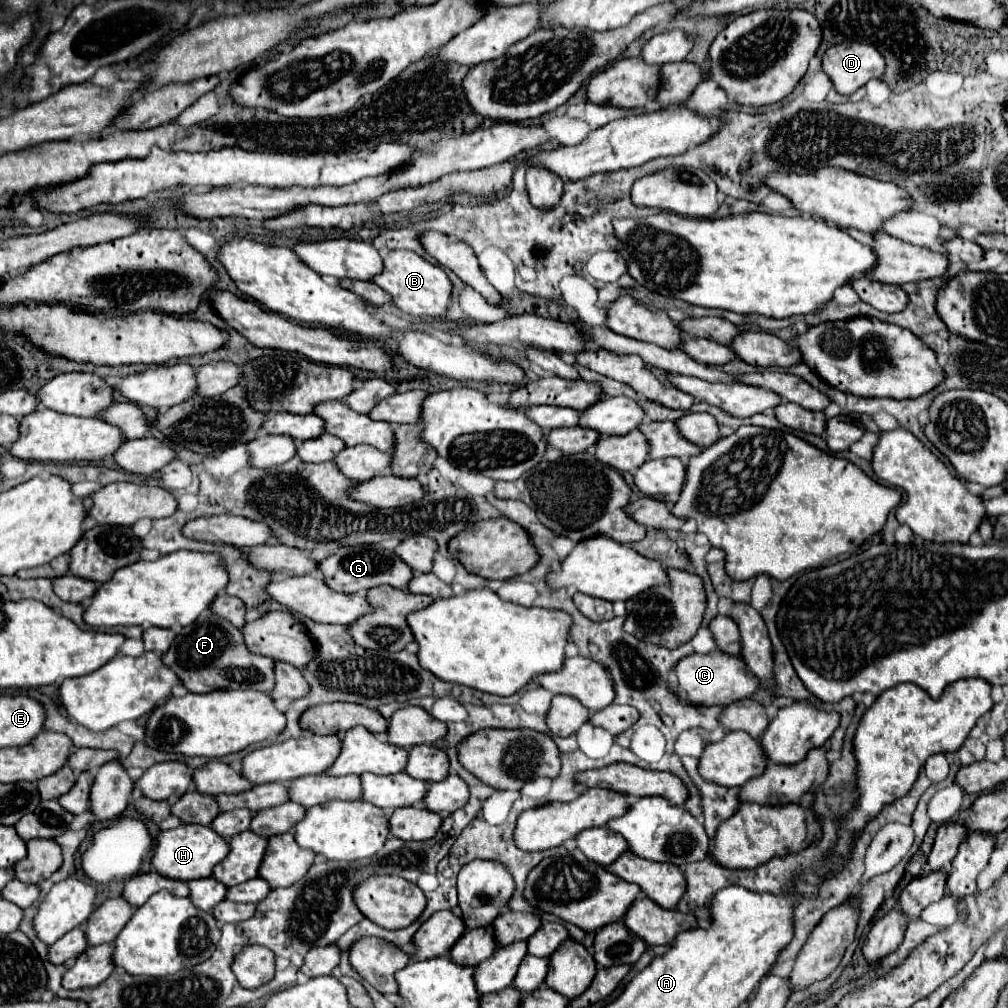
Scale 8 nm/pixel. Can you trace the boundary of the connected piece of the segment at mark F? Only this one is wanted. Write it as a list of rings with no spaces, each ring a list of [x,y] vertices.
[[[209,610],[201,612],[193,624],[181,628],[173,640],[173,646],[163,654],[161,660],[177,674],[183,688],[193,694],[201,694],[203,684],[211,690],[251,688],[269,692],[273,688],[273,660],[251,654],[243,642],[241,630],[223,618],[209,614]]]

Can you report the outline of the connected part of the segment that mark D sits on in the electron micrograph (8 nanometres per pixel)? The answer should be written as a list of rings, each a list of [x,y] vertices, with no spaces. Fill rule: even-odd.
[[[841,42],[823,54],[823,70],[839,94],[853,94],[871,78],[883,76],[885,58],[871,44]]]

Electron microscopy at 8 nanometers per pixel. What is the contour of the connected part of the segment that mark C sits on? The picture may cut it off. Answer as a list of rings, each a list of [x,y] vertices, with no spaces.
[[[719,650],[711,654],[689,654],[689,658],[681,658],[681,662],[677,662],[673,668],[673,674],[677,676],[677,686],[673,692],[681,702],[693,706],[727,706],[729,702],[751,696],[759,688],[757,678],[745,670],[745,664],[739,656],[721,654]]]

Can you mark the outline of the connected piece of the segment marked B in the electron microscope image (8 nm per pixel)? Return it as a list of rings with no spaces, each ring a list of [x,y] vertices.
[[[391,250],[383,258],[383,272],[373,278],[373,282],[383,288],[393,304],[411,314],[411,316],[433,316],[433,318],[443,318],[447,314],[447,308],[451,304],[451,282],[443,268],[429,264],[415,252],[405,252],[405,250]]]

